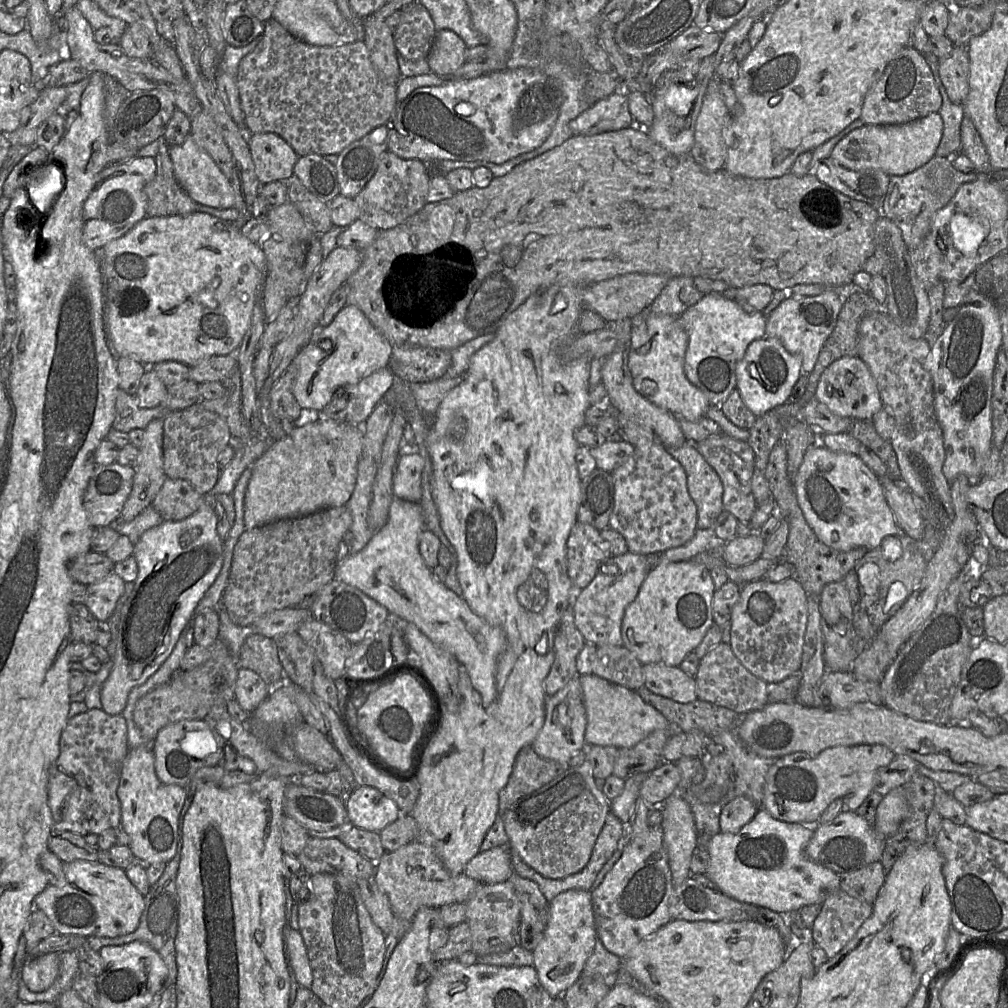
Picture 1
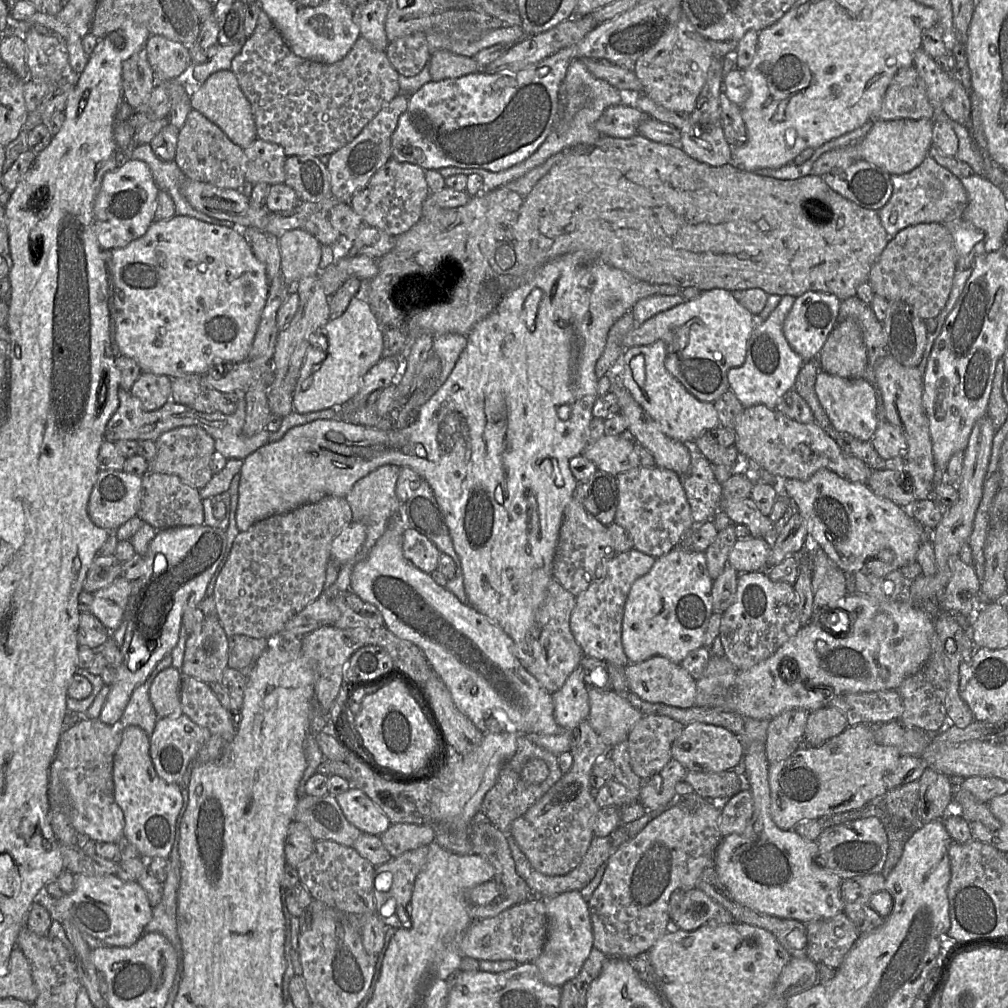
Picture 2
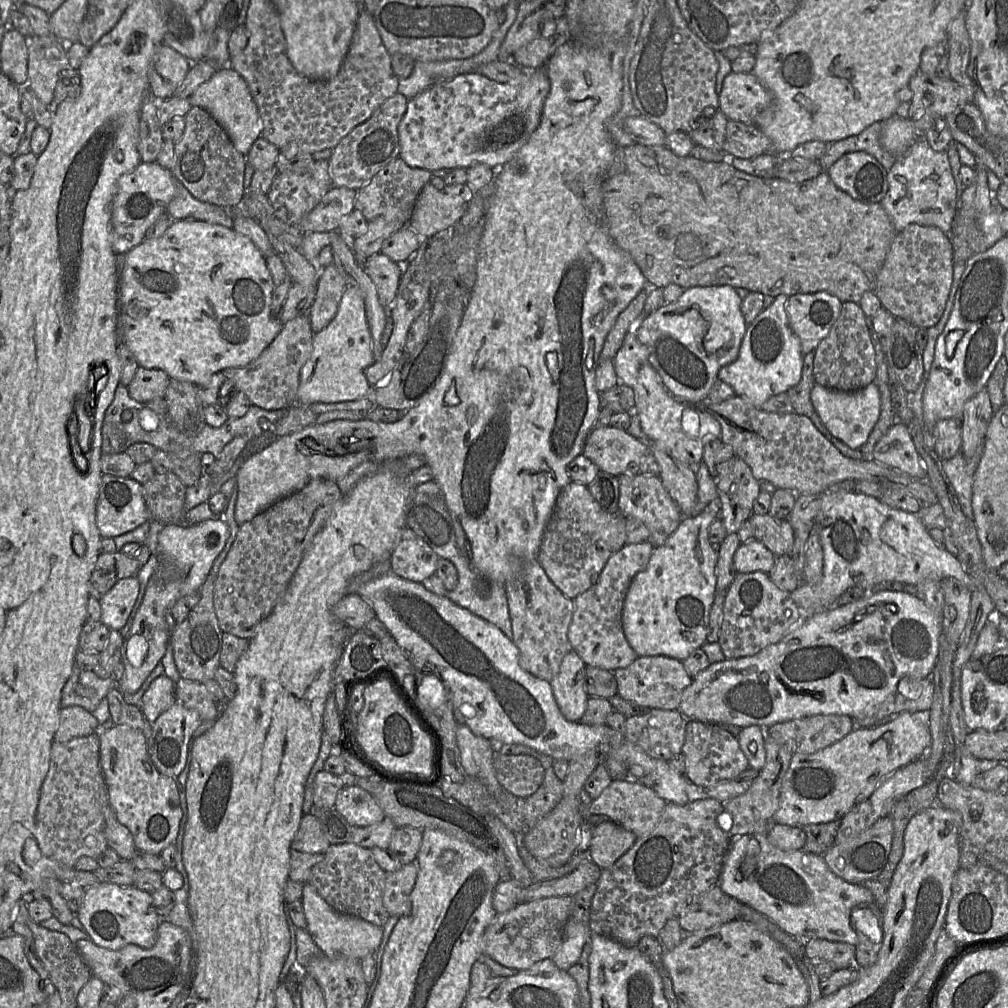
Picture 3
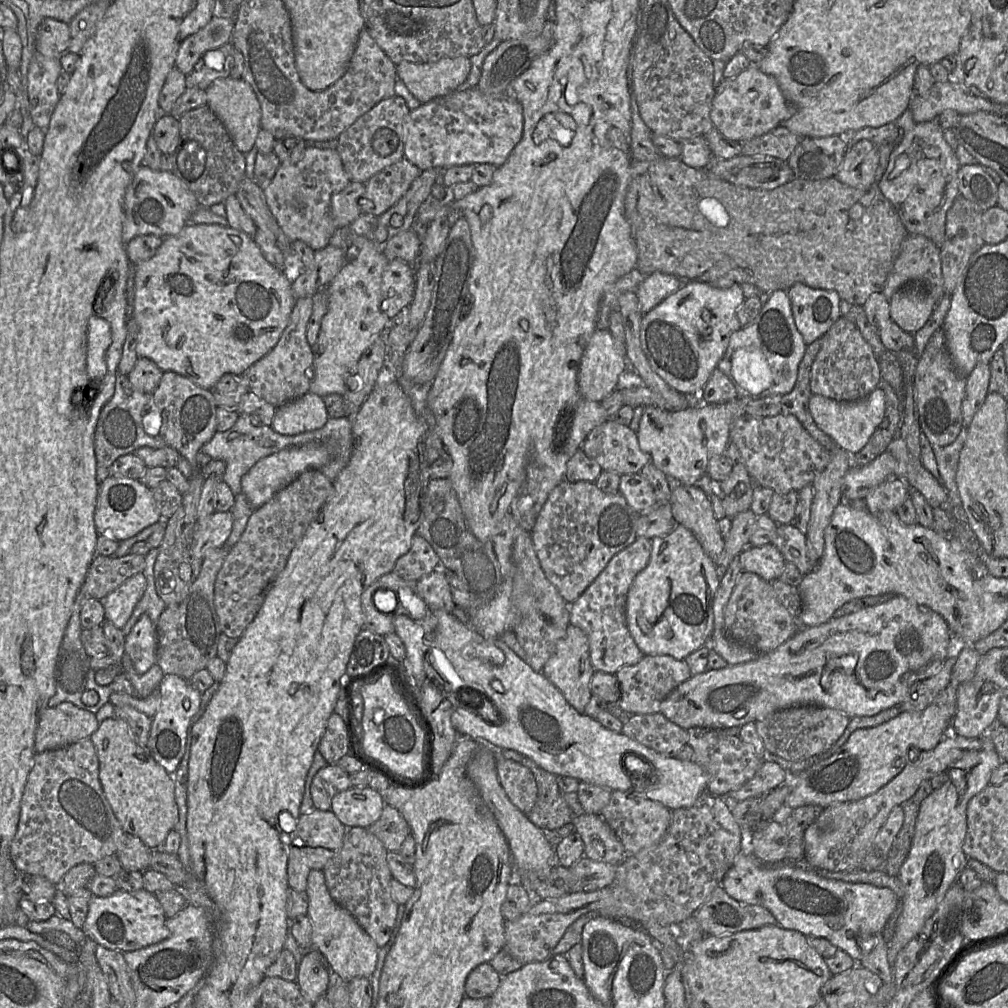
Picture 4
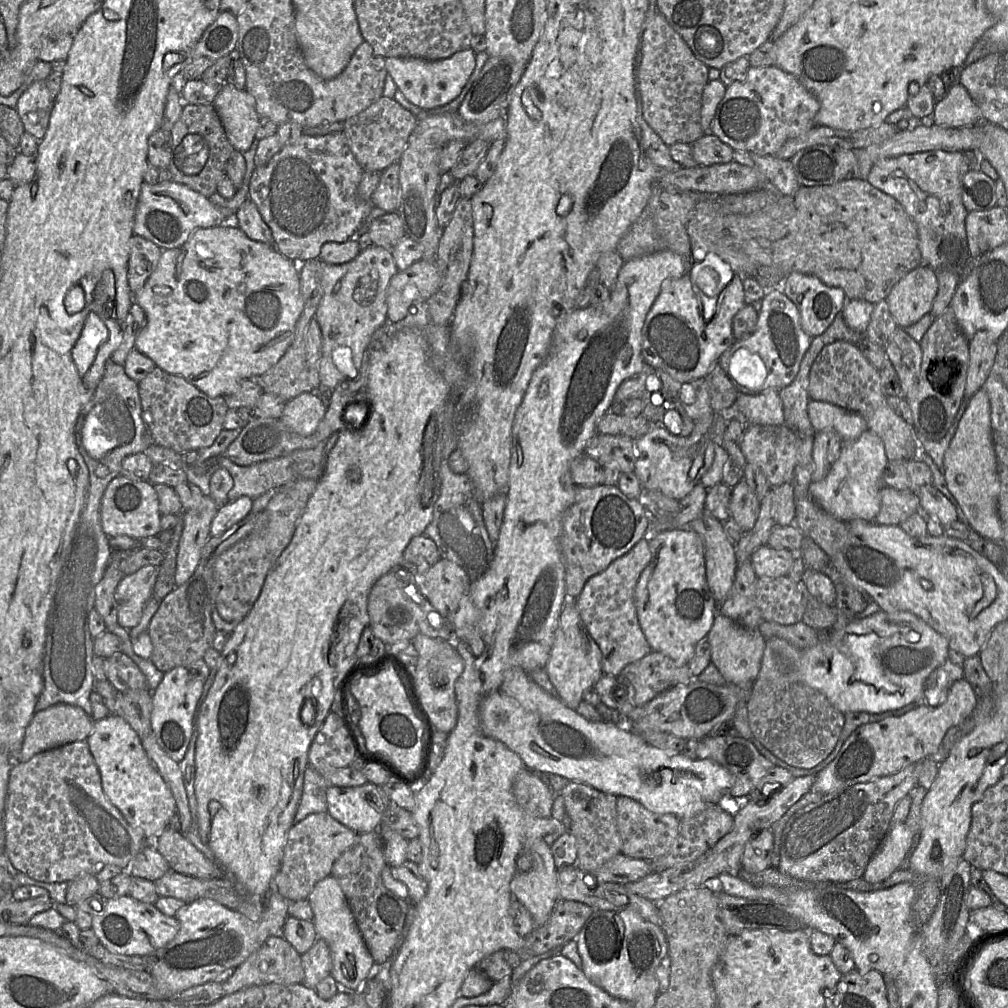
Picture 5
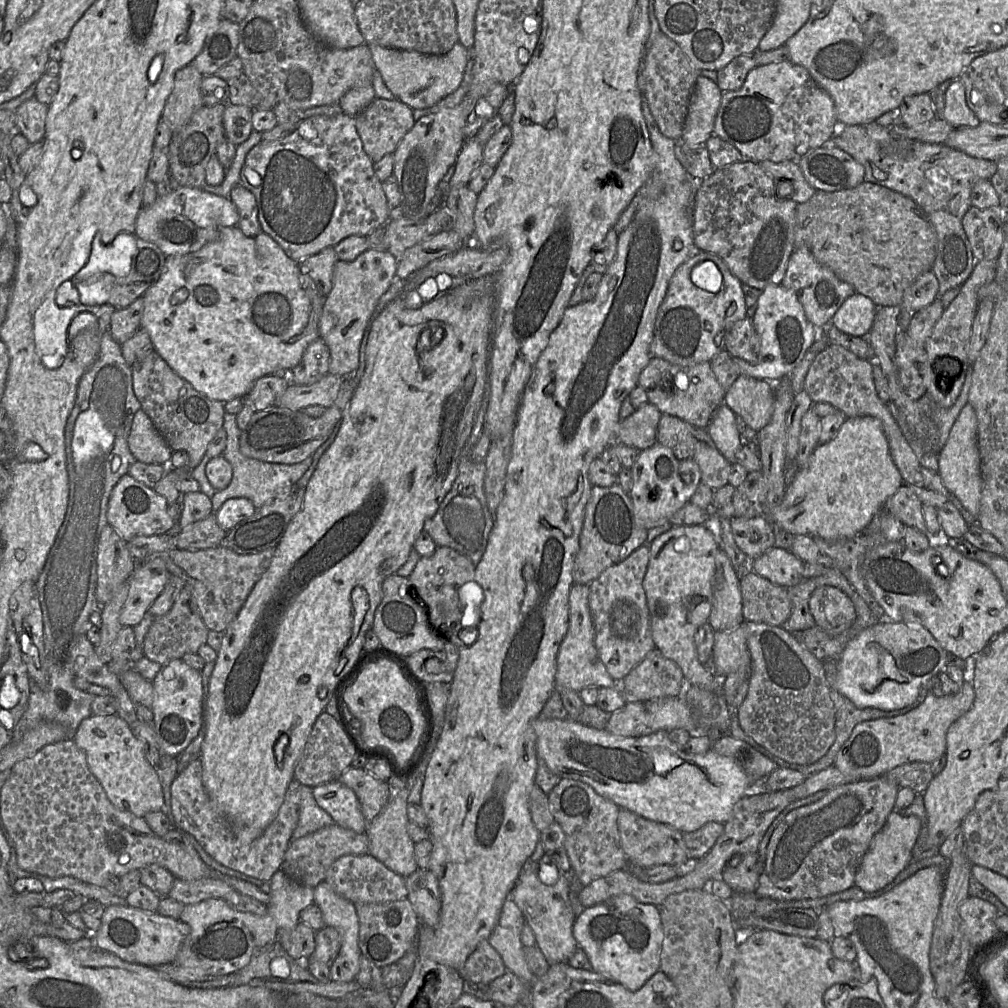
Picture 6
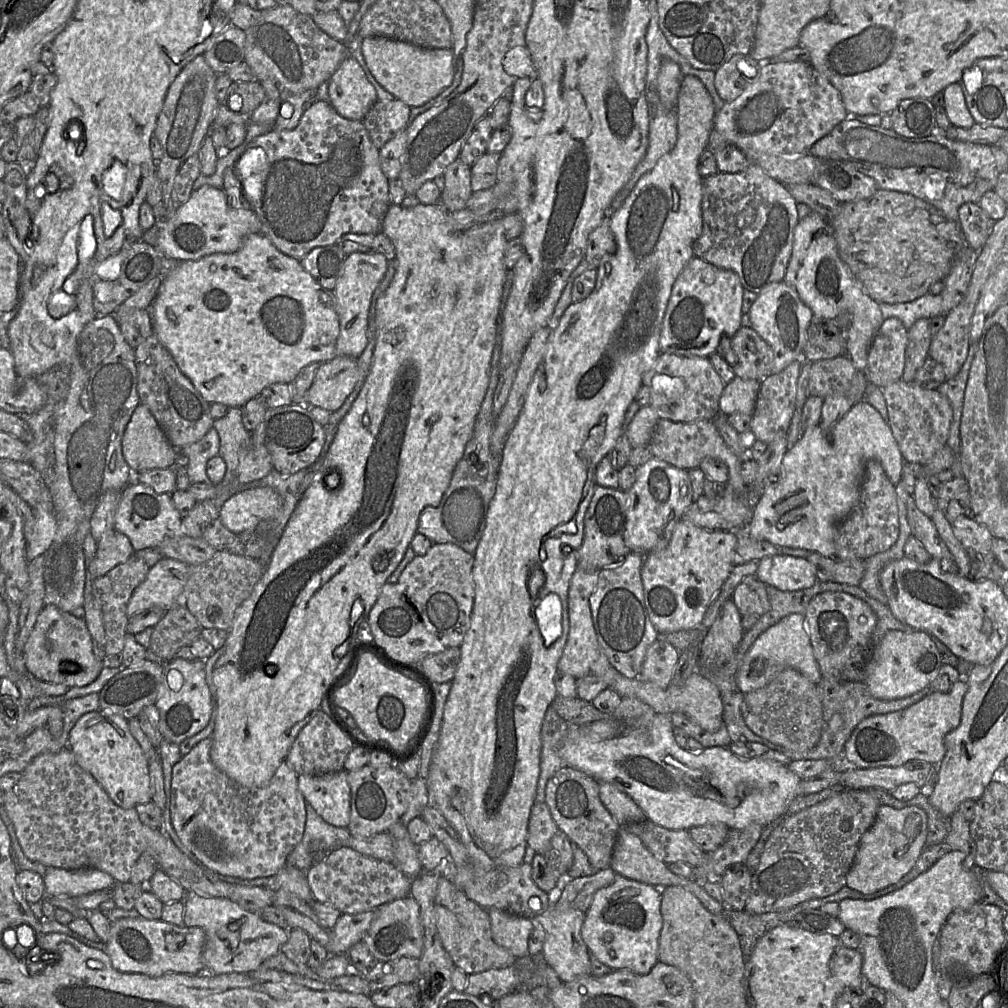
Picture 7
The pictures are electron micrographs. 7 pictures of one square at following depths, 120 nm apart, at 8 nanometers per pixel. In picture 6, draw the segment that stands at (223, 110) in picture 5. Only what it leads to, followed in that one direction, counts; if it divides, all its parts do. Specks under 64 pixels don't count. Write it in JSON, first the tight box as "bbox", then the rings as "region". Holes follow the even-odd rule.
{"bbox":[223,103,253,146],"region":[[[226,103],[223,115],[225,136],[236,146],[246,141],[253,131],[253,108]]]}

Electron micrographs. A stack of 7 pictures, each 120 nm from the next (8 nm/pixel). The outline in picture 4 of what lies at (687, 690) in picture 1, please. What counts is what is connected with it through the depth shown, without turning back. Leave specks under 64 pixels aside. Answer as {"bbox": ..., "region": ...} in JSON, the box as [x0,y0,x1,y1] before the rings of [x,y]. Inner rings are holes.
{"bbox":[615,655,692,714],"region":[[[644,655],[638,663],[620,668],[615,675],[620,687],[619,706],[631,714],[658,713],[661,702],[678,685],[692,677],[685,660],[677,660],[668,655]]]}

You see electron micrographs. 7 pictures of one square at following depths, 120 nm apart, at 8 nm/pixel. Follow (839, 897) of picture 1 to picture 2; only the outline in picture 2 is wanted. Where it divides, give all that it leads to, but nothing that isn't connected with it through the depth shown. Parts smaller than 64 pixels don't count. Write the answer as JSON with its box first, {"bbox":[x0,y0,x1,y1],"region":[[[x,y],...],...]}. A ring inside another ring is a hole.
{"bbox":[806,912,860,969],"region":[[[844,912],[807,923],[806,956],[838,969],[860,933]]]}

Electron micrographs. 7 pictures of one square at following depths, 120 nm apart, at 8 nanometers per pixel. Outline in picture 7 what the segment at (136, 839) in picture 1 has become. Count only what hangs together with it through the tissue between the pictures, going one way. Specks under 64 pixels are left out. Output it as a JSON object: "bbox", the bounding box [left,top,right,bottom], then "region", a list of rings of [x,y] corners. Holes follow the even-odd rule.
{"bbox":[68,710,152,809],"region":[[[102,710],[82,715],[72,728],[68,747],[78,765],[88,772],[109,798],[123,809],[152,802],[149,761],[132,736],[128,720]]]}

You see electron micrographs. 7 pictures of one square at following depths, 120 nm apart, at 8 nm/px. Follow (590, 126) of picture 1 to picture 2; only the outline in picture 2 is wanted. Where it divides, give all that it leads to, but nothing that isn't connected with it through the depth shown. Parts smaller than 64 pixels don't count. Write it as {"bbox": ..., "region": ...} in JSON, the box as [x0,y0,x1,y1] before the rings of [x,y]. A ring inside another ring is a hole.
{"bbox":[595,104,649,138],"region":[[[618,104],[604,110],[595,123],[595,128],[602,136],[629,138],[638,134],[638,127],[649,115],[638,108]]]}

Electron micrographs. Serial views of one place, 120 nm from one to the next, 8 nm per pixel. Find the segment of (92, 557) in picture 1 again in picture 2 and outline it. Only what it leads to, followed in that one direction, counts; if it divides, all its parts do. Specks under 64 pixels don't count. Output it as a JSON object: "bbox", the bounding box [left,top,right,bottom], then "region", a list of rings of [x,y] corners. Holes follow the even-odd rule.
{"bbox":[83,555,122,594],"region":[[[97,555],[88,570],[83,589],[93,594],[120,577],[121,570],[122,562],[115,555]]]}

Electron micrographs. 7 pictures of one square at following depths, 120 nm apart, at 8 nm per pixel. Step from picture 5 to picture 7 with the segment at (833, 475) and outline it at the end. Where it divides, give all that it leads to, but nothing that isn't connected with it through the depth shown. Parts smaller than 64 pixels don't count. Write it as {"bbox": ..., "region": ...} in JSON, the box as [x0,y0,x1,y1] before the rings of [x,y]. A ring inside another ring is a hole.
{"bbox":[749,401,905,558],"region":[[[866,401],[855,403],[830,429],[824,429],[820,425],[805,429],[796,444],[787,450],[778,473],[773,476],[773,481],[754,507],[749,535],[757,540],[766,540],[777,547],[799,548],[834,558],[836,527],[858,502],[865,465],[873,459],[880,462],[888,478],[896,486],[902,478],[905,460],[890,426]]]}

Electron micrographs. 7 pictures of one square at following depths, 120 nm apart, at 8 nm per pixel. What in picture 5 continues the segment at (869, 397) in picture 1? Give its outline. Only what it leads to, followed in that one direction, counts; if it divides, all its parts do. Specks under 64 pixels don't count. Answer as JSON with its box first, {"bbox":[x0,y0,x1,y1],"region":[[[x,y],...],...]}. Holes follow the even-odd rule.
{"bbox":[808,399,868,442],"region":[[[810,399],[808,416],[816,432],[835,430],[843,442],[855,440],[868,430],[866,420],[859,413],[824,401]]]}

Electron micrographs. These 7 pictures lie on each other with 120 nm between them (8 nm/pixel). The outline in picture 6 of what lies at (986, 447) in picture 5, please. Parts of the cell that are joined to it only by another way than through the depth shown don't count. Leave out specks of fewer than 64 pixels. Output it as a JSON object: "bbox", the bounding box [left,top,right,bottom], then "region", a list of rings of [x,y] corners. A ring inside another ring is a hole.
{"bbox":[938,403,982,518],"region":[[[970,403],[961,410],[944,447],[938,454],[938,473],[944,486],[955,495],[961,504],[977,518],[980,511],[982,478],[978,450],[977,415]]]}

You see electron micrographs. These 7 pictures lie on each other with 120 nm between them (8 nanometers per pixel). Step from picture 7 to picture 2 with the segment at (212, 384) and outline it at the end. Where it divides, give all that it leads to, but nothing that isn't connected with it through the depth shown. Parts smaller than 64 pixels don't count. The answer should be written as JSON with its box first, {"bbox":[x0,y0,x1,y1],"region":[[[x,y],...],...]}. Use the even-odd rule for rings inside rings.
{"bbox":[110,214,270,378],"region":[[[178,214],[167,220],[153,221],[142,237],[132,241],[126,247],[113,250],[112,275],[113,288],[110,295],[110,310],[115,346],[119,354],[134,359],[142,372],[167,375],[170,378],[189,373],[205,374],[219,364],[237,363],[249,357],[261,315],[267,302],[270,281],[265,266],[253,253],[242,231]]]}

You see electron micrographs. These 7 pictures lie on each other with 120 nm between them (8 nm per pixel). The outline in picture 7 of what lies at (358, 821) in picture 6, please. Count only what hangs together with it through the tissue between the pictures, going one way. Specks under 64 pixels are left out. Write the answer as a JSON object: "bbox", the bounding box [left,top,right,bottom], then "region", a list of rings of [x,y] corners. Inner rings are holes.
{"bbox":[298,769,351,827],"region":[[[345,769],[320,774],[298,775],[298,787],[305,801],[327,823],[348,827],[351,813],[351,788]]]}

